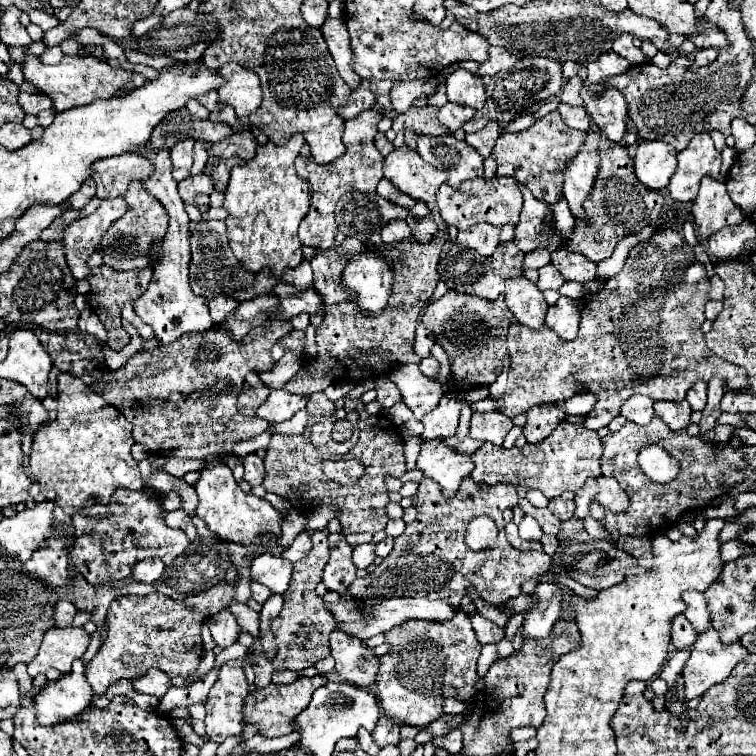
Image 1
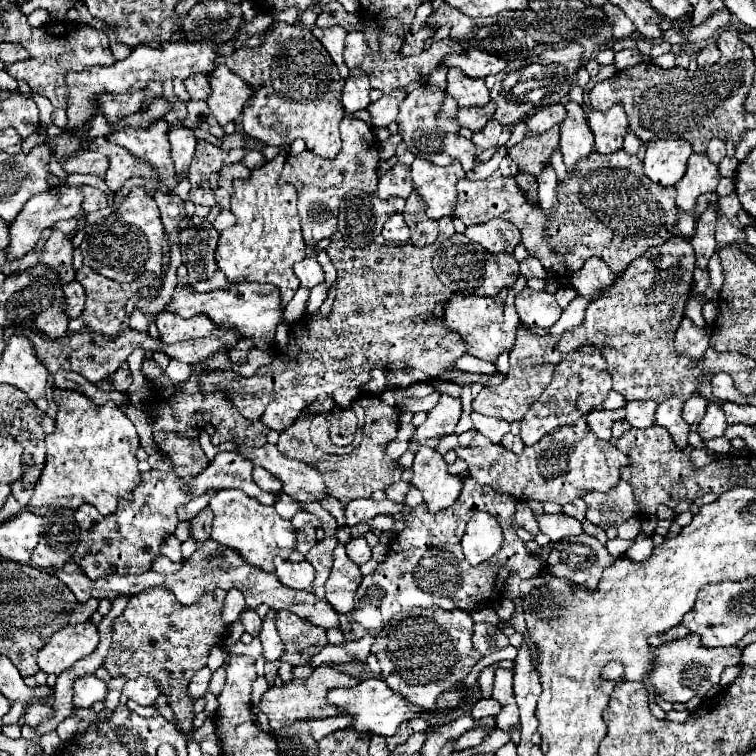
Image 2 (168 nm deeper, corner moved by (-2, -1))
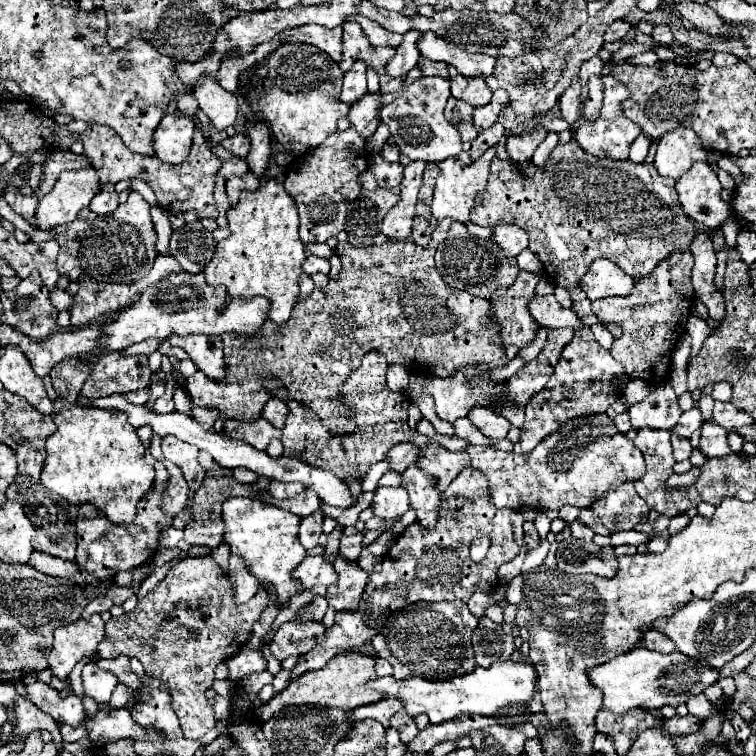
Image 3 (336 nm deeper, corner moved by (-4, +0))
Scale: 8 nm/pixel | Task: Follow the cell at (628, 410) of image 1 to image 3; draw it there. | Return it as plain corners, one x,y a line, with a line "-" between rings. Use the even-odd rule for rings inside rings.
662,382
642,402
630,406
628,414
630,414
630,422
634,428
648,426
648,428
672,430
682,410
678,406
678,398
672,390
672,384

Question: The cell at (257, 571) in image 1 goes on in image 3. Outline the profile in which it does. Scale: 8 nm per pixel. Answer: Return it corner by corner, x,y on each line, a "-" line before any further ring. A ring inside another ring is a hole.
308,556
294,568
292,576
300,582
304,590
310,590
314,586
330,586
336,582
336,572
332,564
322,560
322,556

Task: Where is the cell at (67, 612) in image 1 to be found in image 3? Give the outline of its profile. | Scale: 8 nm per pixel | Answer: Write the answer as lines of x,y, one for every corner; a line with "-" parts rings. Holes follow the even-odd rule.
100,596
100,598
96,598
95,600
91,601
84,608
81,617
84,620
89,620
92,614
109,611
113,606
113,602
110,602
110,600
106,600
104,596

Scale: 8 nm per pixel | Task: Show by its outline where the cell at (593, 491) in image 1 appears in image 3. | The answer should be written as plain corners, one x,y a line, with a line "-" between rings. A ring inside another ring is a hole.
624,482
620,488
608,492
604,498
596,500
592,508
610,532
632,530
638,522
644,522
650,512
648,504
638,496
632,482

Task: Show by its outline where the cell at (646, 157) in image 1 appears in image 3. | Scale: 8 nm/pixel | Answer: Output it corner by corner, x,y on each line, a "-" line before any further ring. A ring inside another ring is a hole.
676,128
658,140
654,166
660,176
678,180
694,162
700,160
706,160
706,150
696,132
688,128

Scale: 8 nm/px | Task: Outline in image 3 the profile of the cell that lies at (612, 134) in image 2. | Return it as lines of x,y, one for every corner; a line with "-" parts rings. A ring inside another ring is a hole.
604,76
602,81
604,84
604,99
600,116
596,120
592,120
592,122
590,120
582,122
578,126
578,130
576,130
576,140
584,148
584,152
588,152
592,156
614,158
614,160
628,160
628,148
634,142
634,138
640,134
640,126
624,116
620,102
630,98
632,94
630,94
630,91
622,82
614,80
612,76

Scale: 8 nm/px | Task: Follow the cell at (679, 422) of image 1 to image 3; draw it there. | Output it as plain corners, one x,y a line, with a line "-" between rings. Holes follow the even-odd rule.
672,434
672,448
674,448
674,458
676,460
684,460
684,458
690,458
690,452
692,452
692,446
690,446
690,440
686,438
678,438
676,434

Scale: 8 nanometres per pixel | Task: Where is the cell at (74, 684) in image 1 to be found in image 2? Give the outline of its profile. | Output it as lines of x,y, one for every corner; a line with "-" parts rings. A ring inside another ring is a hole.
84,675
74,681
74,707
92,707
104,701
106,683
96,675

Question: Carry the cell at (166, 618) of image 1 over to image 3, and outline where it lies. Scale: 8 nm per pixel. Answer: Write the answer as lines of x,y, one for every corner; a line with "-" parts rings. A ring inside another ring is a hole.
184,558
168,570
166,578
154,590
138,600
132,612
106,622
106,638
98,646
102,658
114,660
100,660
96,664
132,690
142,688
142,680
128,670
128,658
138,658
148,676
168,686
172,710
180,720
184,738
198,740
216,726
214,710
204,696
214,682
214,668
248,642
252,624
268,606
264,592
258,592
248,604
232,604
230,586
230,578
216,568
212,558

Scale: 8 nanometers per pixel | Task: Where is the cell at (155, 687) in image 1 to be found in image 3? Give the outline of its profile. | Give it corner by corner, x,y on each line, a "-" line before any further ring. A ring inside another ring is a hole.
118,684
116,688
114,688
114,692
112,692
112,698
110,698
110,708
120,708
122,704
126,704
128,700
130,700
130,696
132,696
132,690
128,688
128,686
124,686
124,684

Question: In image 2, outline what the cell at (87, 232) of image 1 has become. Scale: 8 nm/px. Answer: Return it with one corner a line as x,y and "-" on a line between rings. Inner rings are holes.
52,231
52,235
46,241
42,259
46,267
56,269
58,277
62,283
74,281
74,271
72,271
72,241
66,239
62,231

